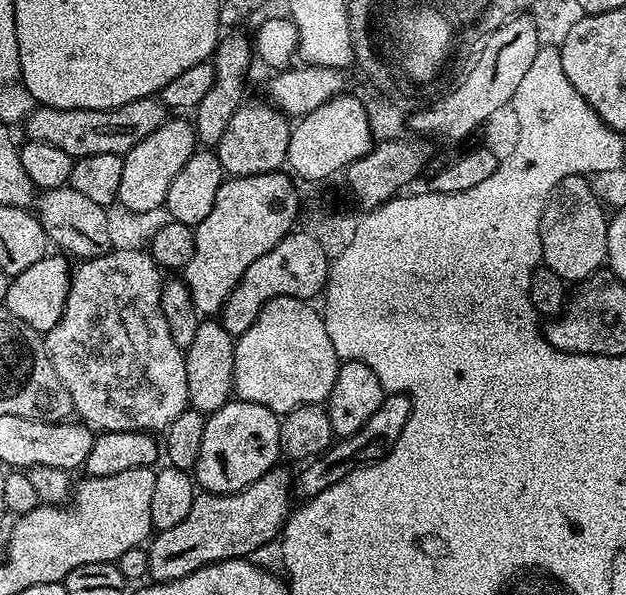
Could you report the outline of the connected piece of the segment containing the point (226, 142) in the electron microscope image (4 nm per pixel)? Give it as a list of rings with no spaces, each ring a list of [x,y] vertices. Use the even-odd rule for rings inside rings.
[[[243,103],[231,116],[223,137],[215,146],[215,152],[223,171],[229,177],[254,177],[278,172],[286,164],[288,143],[293,130],[286,114],[272,104],[249,105]]]

